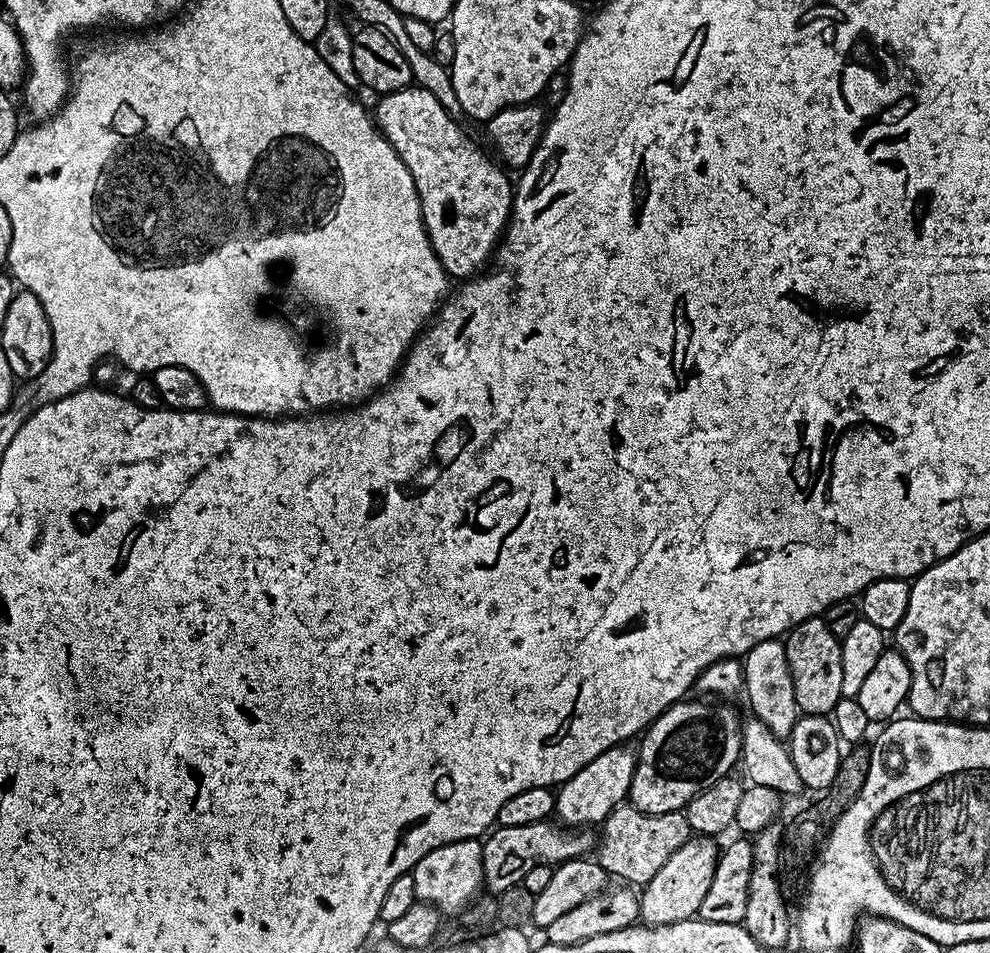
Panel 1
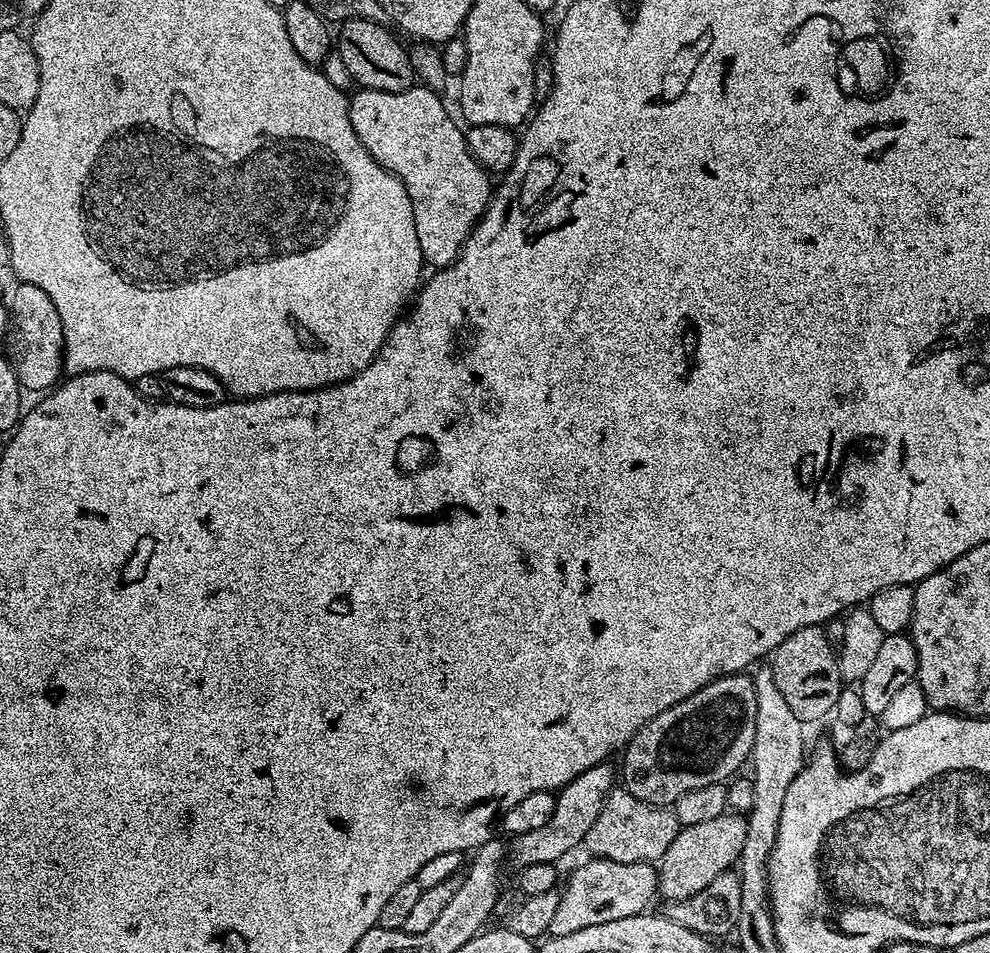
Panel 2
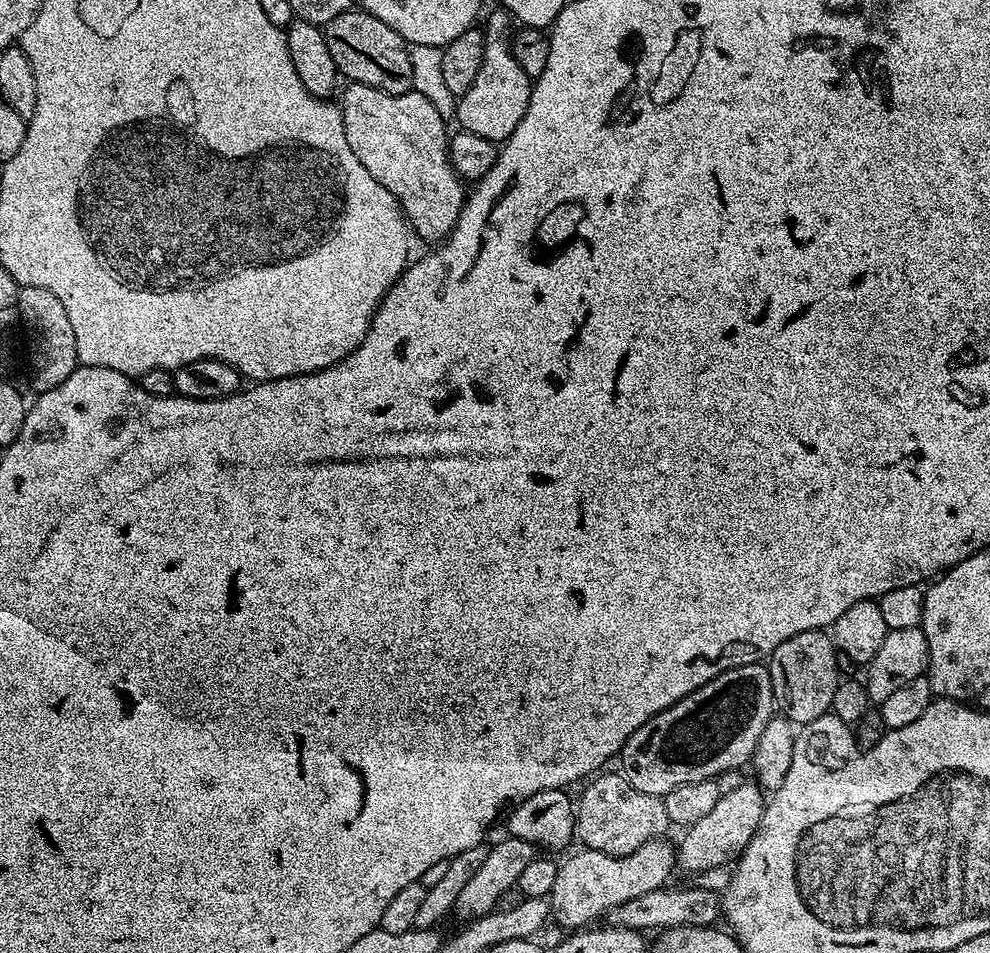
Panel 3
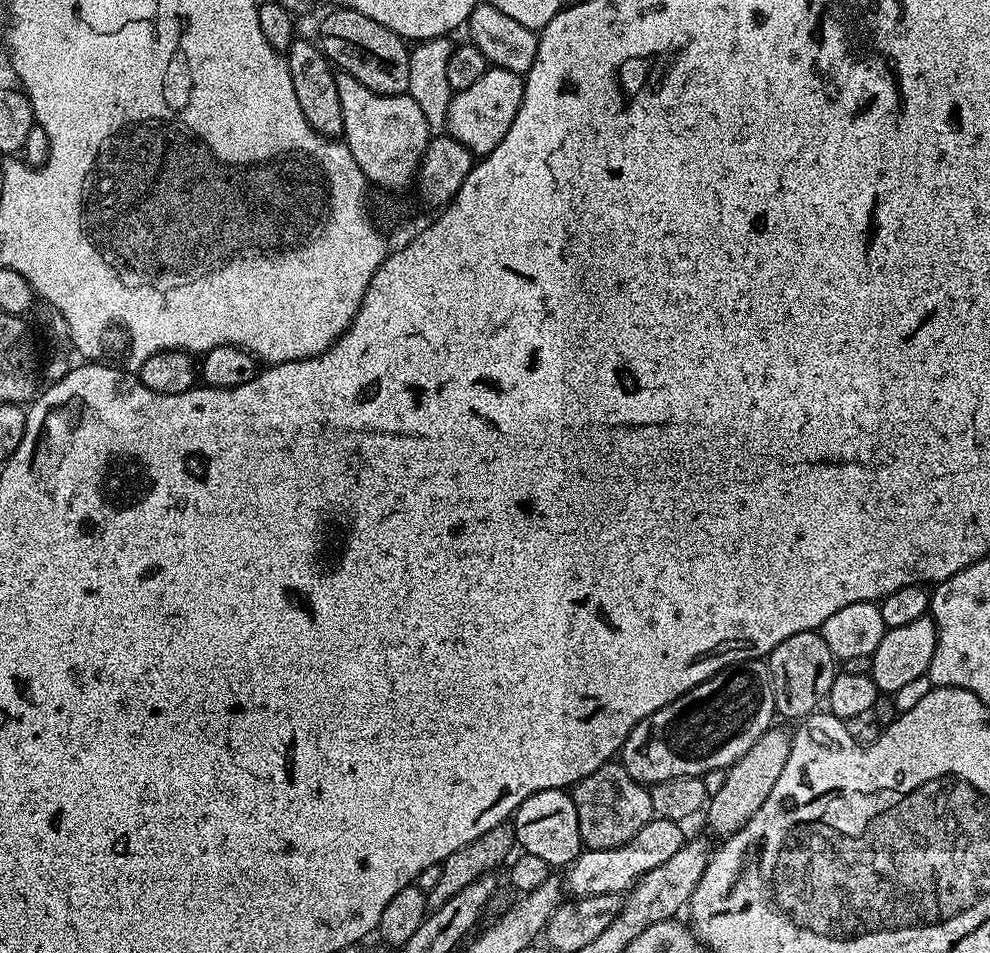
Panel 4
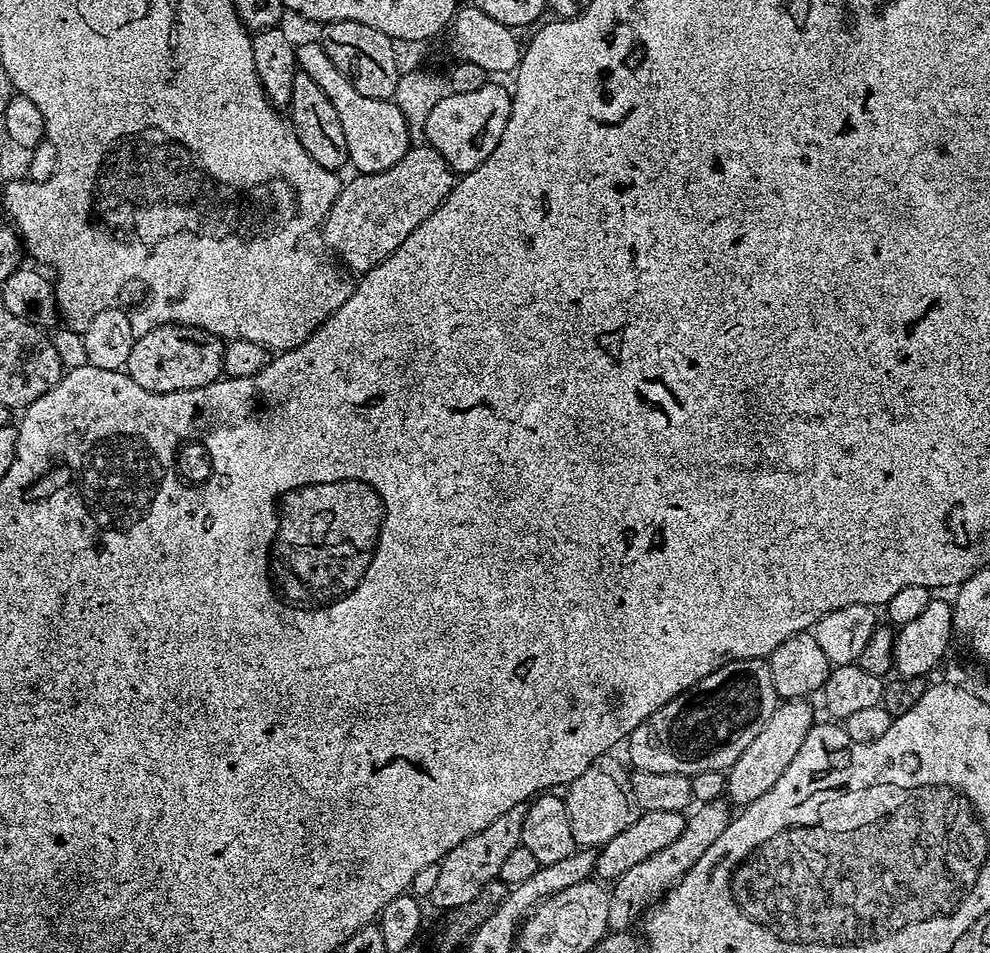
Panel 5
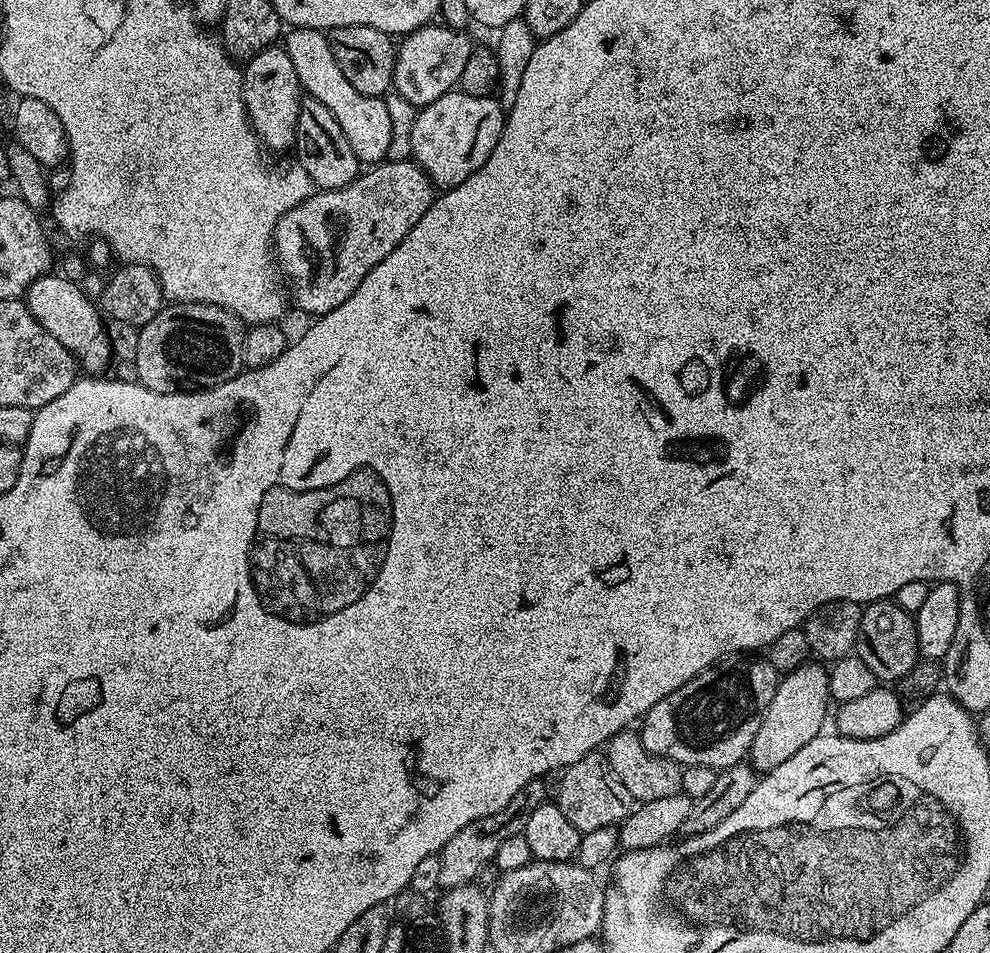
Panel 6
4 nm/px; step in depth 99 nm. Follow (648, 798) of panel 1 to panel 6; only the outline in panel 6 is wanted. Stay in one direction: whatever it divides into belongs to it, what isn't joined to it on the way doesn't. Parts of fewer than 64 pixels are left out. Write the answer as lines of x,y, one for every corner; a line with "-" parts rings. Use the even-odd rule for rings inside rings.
740,654
735,658
725,658
662,698
662,702
658,702
642,717
638,728
642,746
651,756
660,756
681,766
693,764
717,770
733,768
752,749
754,734
758,734
758,726
762,726
766,706
770,706
770,698
774,698
777,683
777,670
763,655

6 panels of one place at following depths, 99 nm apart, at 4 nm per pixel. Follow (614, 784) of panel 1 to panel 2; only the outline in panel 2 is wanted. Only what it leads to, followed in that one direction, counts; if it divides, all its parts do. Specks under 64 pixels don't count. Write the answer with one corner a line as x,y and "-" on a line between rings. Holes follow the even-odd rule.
607,763
595,764
590,770
578,774
569,784
559,789
556,796
554,814
546,826
538,826
538,830
530,830
526,834
512,836
510,840
510,860
516,866
525,868
534,862
556,864
567,852
572,852
583,845
586,834
590,834
590,826
594,826
594,818
598,818
598,810
602,810
604,798
612,791
614,781

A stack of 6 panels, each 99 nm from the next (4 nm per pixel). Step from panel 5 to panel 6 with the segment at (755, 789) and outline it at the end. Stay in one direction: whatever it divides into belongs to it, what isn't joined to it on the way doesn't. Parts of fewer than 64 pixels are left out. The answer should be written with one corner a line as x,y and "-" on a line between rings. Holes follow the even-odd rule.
809,662
798,666
793,672
779,677
774,698
770,698
770,706
766,706
766,714
762,718
762,726
758,726
758,734
754,734
752,749
747,759
757,773
773,772
782,762
794,758
806,742
825,731
824,719
828,716
828,668
820,662

